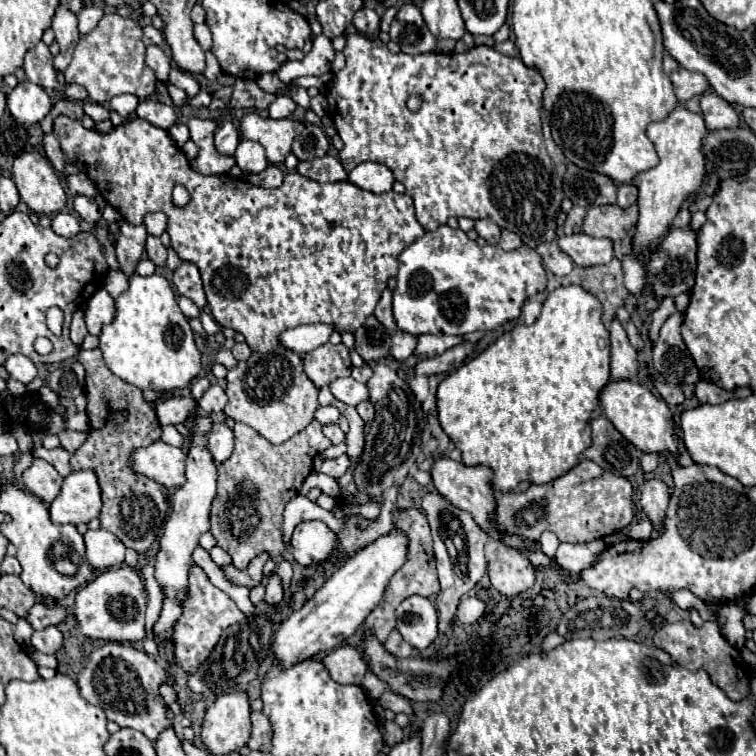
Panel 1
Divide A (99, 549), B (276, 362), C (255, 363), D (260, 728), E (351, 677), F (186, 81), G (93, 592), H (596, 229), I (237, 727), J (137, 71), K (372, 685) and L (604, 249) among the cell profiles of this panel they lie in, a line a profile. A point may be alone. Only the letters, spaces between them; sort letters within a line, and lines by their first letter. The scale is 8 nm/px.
A
B C
D
E
F
G
H
I
J
K
L

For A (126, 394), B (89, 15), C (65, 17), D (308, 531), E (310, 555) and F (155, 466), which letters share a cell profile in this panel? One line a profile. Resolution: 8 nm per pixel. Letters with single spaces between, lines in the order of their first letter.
A
B
C
D E
F

